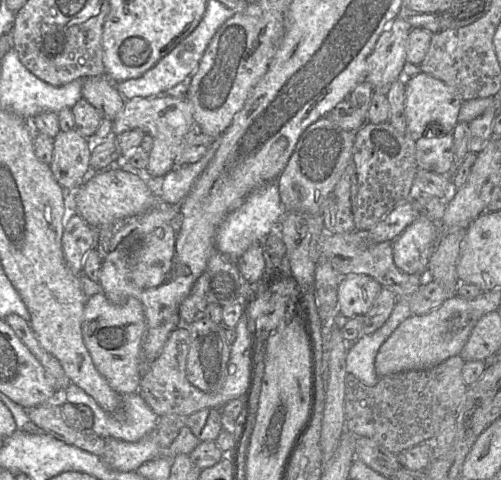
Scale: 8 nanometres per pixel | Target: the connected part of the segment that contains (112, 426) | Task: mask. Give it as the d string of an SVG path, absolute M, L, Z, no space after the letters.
M70 383L61 394L58 394L56 400L59 401L59 405L63 402L68 402L73 405L85 405L89 407L93 414L91 431L97 436L103 439L117 439L130 443L137 442L155 428L159 417L151 410L138 392L121 396L122 400L115 414L104 411L92 397L73 383Z

